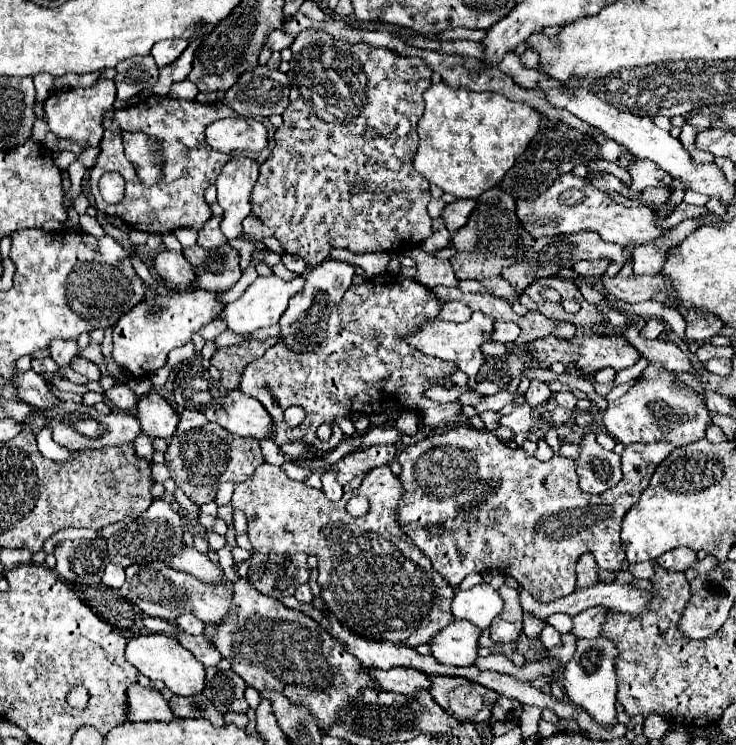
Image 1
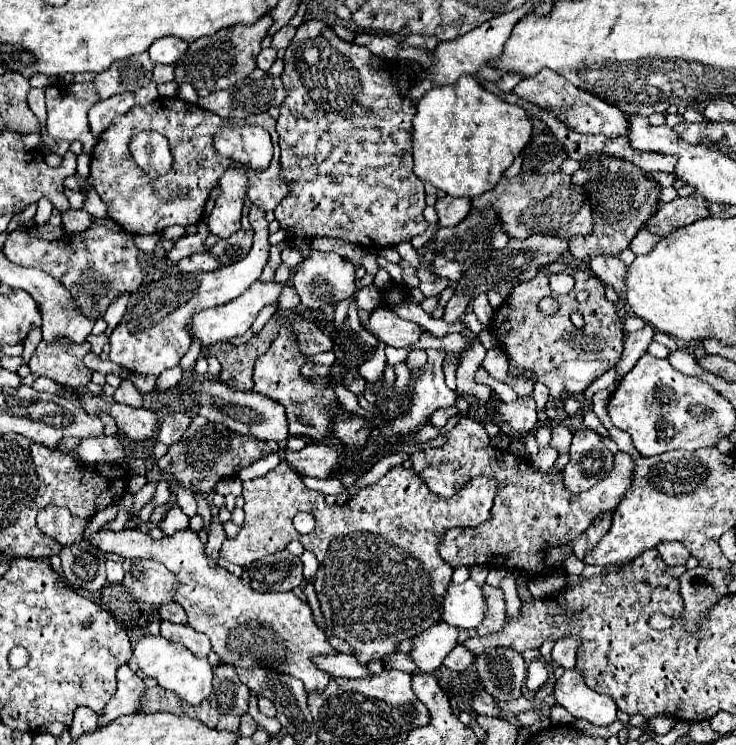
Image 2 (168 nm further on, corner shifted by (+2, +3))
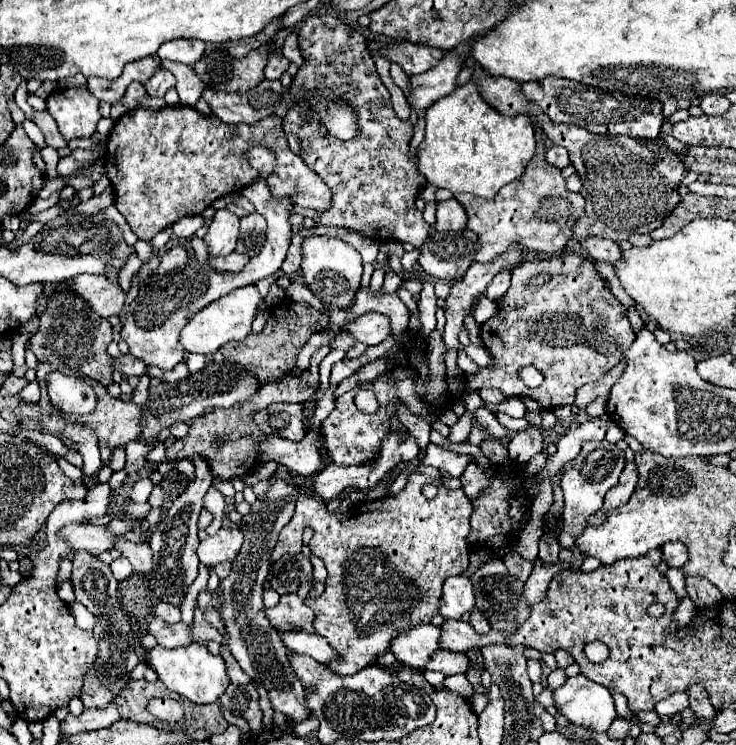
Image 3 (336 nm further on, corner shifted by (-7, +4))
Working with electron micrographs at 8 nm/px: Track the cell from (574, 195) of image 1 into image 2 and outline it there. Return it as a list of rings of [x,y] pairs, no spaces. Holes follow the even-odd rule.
[[[565,172],[547,174],[547,176],[529,174],[529,176],[515,176],[515,178],[501,178],[501,182],[493,190],[473,198],[473,208],[477,208],[477,210],[485,208],[487,204],[495,206],[495,210],[497,210],[501,222],[503,222],[503,230],[509,236],[519,238],[519,240],[529,238],[531,234],[549,234],[549,236],[567,236],[569,238],[569,236],[575,236],[575,234],[585,236],[585,234],[593,232],[593,208],[591,208],[587,194],[585,194],[585,188],[575,184],[571,180],[571,176],[565,174]]]

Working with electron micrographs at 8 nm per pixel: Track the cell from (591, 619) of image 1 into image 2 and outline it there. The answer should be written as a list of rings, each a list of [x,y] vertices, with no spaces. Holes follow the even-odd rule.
[[[561,638],[561,640],[557,640],[555,646],[553,646],[553,660],[563,668],[575,666],[575,656],[577,656],[579,646],[581,646],[581,638]]]

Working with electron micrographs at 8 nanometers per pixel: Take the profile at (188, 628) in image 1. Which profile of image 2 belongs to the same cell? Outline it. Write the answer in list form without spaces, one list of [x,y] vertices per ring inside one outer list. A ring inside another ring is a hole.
[[[175,602],[163,604],[163,606],[159,608],[159,616],[161,616],[161,620],[169,620],[169,622],[173,622],[173,624],[185,624],[185,622],[187,622],[185,610],[183,610],[179,604],[175,604]]]

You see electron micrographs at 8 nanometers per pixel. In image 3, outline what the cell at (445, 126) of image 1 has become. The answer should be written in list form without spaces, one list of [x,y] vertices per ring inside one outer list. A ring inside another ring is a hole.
[[[474,81],[432,103],[424,119],[426,135],[418,147],[418,171],[430,185],[452,193],[472,193],[490,199],[506,183],[518,179],[536,153],[532,121],[526,115],[500,115],[478,95]]]

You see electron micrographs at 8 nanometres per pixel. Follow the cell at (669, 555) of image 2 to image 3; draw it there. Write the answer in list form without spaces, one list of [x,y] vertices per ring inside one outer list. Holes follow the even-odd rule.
[[[666,543],[662,547],[662,559],[670,565],[670,567],[682,567],[688,559],[688,549],[682,543]]]

